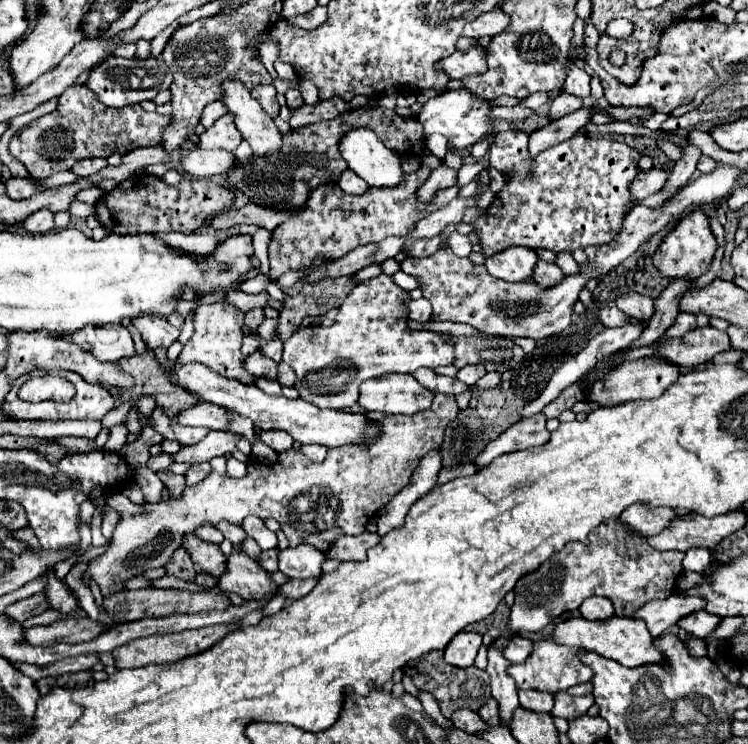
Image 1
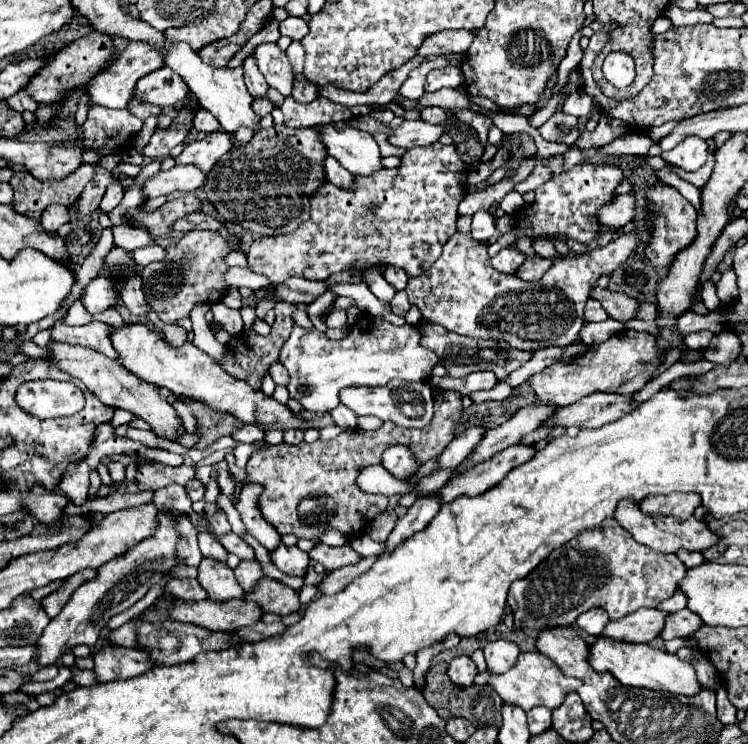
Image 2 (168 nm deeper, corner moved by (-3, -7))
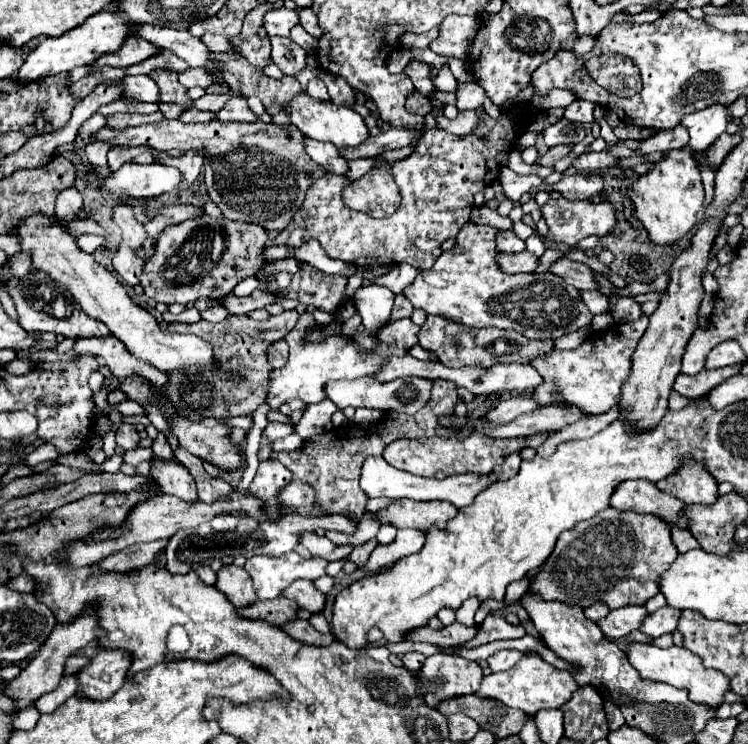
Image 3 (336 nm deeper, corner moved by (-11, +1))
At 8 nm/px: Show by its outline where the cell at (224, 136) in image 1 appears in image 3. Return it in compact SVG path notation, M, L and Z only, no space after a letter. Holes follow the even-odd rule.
M157 152L153 158L155 158L157 164L175 166L181 172L179 190L187 190L197 180L197 176L201 172L201 166L203 166L203 156L195 154L195 152L185 152L183 156L171 156L171 154Z

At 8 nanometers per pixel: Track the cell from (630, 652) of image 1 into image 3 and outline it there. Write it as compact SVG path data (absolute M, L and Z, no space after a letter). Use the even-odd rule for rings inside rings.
M629 644L627 646L629 662L639 672L643 680L651 682L665 682L673 688L685 688L695 704L707 704L711 708L717 708L723 704L723 696L729 690L729 678L717 670L709 670L703 666L703 662L691 654L689 650L683 650L679 646L671 646L667 650L661 650L653 644Z

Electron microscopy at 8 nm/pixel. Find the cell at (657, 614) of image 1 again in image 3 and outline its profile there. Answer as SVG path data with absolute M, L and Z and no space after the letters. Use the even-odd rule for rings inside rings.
M625 606L625 608L619 608L619 610L611 610L597 624L607 638L619 640L619 638L627 636L629 632L639 630L645 616L647 616L647 610L643 606Z

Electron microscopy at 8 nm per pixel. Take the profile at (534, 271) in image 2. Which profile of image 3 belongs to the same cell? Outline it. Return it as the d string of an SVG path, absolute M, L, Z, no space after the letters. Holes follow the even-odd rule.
M527 250L519 252L519 254L503 254L497 252L499 258L495 258L499 270L507 272L507 274L517 274L517 272L535 272L535 268L539 266L539 258L529 254Z

